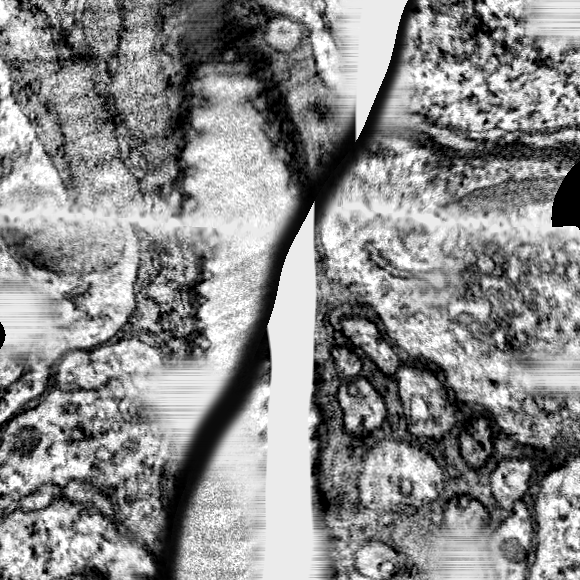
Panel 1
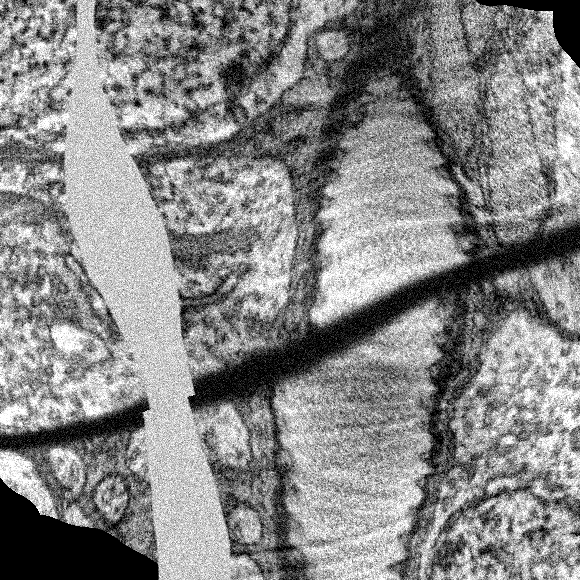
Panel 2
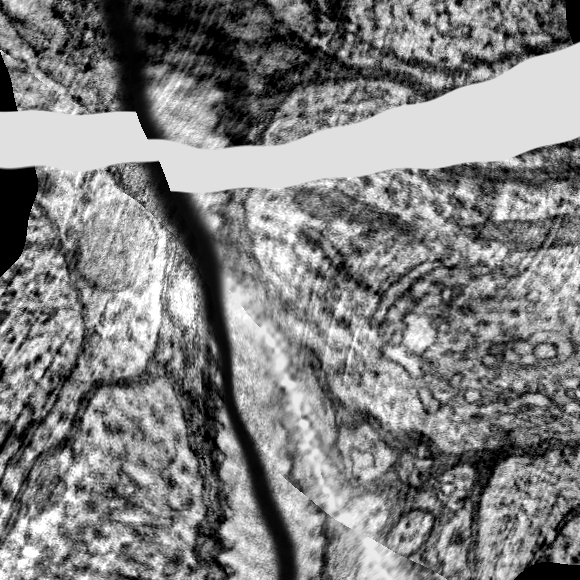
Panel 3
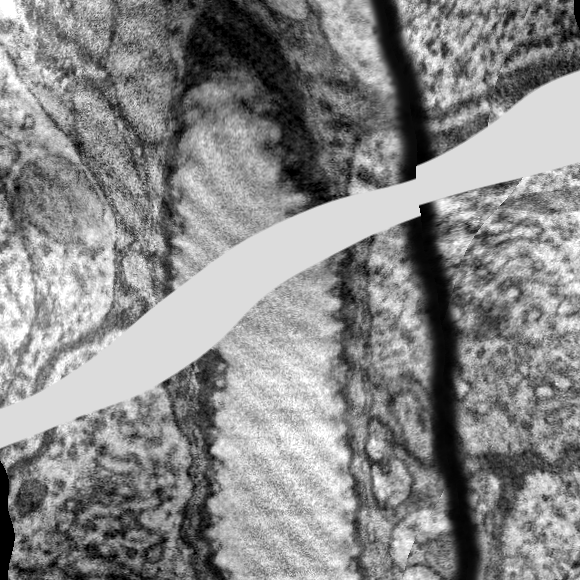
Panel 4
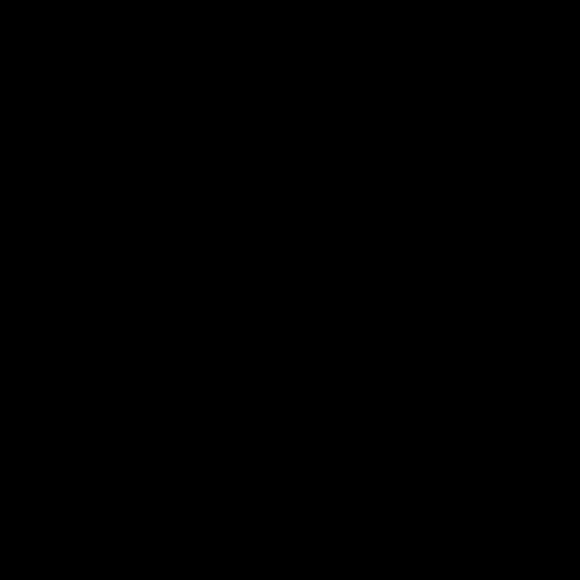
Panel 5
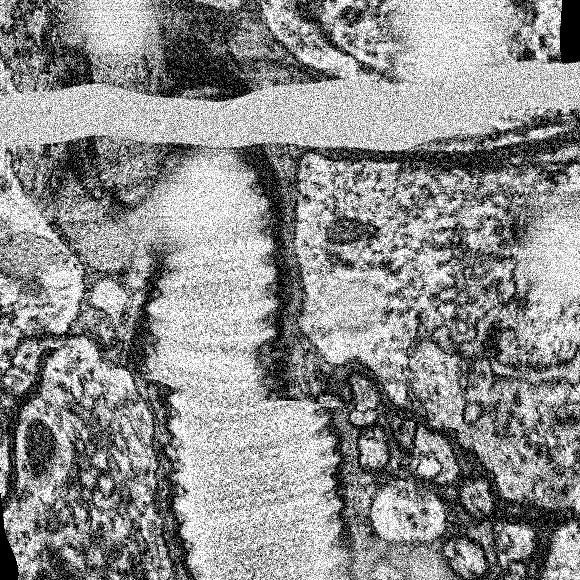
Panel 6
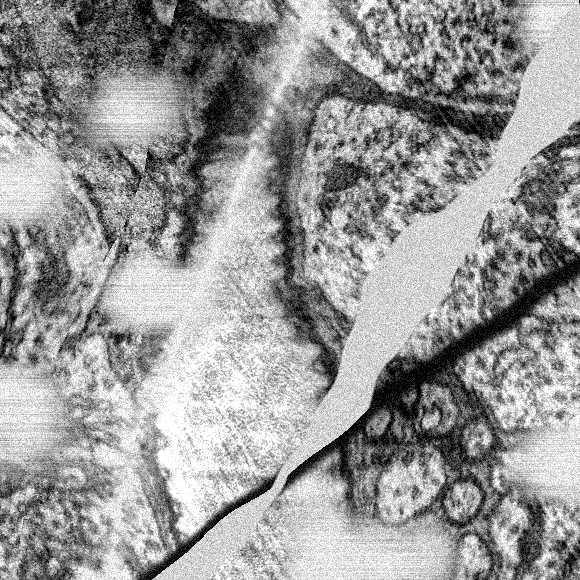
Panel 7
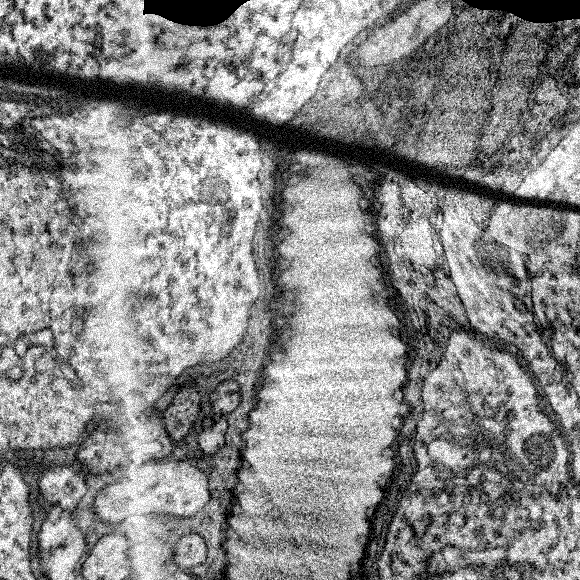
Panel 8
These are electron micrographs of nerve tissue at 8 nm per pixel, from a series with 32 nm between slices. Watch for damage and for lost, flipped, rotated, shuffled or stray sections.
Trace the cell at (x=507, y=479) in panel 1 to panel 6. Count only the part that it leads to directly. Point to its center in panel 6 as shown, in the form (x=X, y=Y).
(x=522, y=536)

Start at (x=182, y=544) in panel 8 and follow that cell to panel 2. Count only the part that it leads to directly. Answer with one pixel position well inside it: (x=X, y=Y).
(x=244, y=524)

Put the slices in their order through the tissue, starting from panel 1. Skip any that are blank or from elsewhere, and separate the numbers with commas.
1, 2, 3, 4, 6, 7, 8

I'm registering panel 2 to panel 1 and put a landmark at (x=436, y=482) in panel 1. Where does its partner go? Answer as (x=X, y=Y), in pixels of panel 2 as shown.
(x=133, y=453)

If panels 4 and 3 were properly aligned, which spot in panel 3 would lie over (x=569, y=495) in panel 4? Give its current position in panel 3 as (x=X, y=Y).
(x=545, y=475)

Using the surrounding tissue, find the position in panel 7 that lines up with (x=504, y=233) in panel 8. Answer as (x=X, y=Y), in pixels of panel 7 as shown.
(x=89, y=241)

